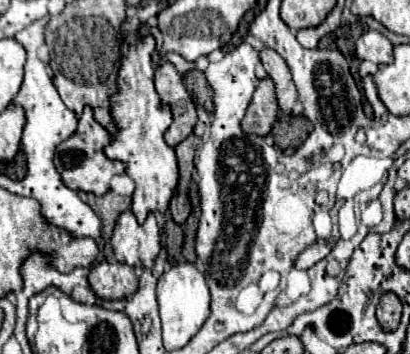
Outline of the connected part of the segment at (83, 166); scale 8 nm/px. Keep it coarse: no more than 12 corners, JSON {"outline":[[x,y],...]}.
{"outline":[[84,107],[54,165],[66,187],[104,195],[126,165],[104,155],[112,135]]}

